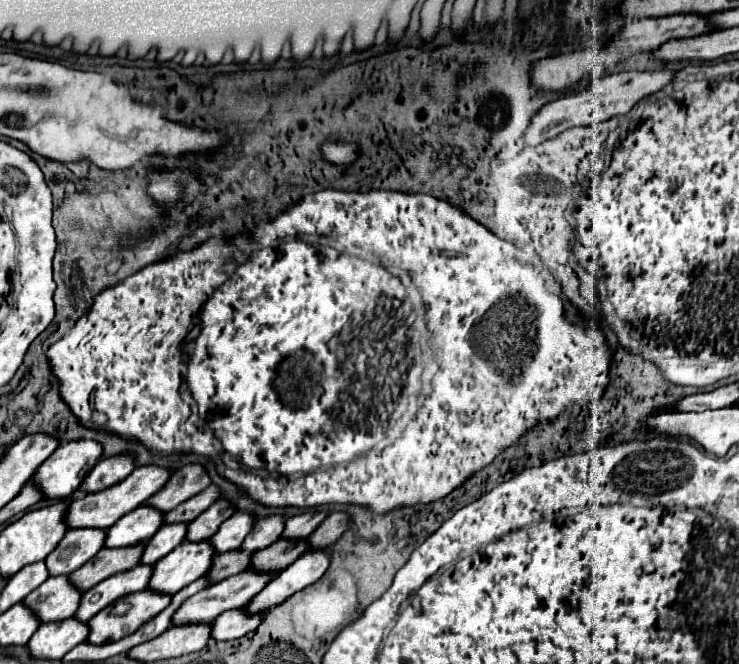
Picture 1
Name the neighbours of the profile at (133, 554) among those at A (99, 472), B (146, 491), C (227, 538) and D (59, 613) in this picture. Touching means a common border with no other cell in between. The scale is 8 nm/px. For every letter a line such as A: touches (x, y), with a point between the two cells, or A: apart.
A: apart
B: apart
C: apart
D: touches (73, 585)

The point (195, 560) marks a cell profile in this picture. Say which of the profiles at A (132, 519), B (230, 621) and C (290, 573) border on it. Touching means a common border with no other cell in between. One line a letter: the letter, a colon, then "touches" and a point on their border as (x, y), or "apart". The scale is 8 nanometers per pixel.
A: apart
B: apart
C: apart

